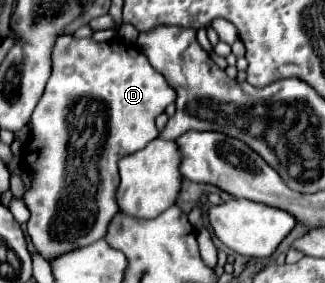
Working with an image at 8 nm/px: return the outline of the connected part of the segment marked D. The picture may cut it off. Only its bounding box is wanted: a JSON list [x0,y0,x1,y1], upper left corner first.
[21,34,175,260]

